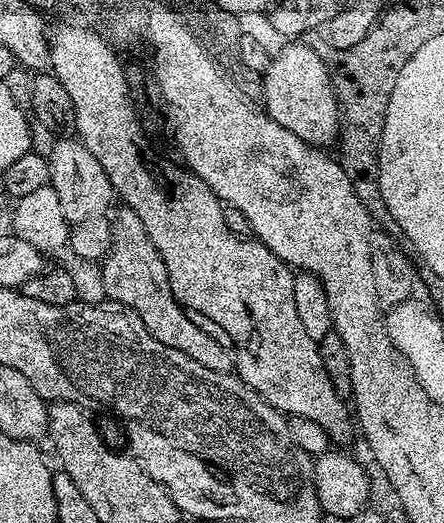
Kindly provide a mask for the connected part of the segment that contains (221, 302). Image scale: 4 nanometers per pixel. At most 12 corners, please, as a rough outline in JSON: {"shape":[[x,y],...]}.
{"shape":[[48,27],[75,138],[139,216],[173,297],[210,318],[264,402],[355,434],[294,271],[235,236],[184,169],[169,190],[118,53]]}

